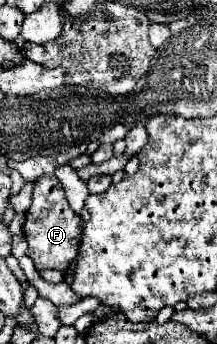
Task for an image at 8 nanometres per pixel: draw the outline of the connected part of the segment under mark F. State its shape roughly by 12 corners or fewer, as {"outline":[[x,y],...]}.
{"outline":[[56,177],[34,183],[24,235],[36,269],[66,271],[82,219]]}

